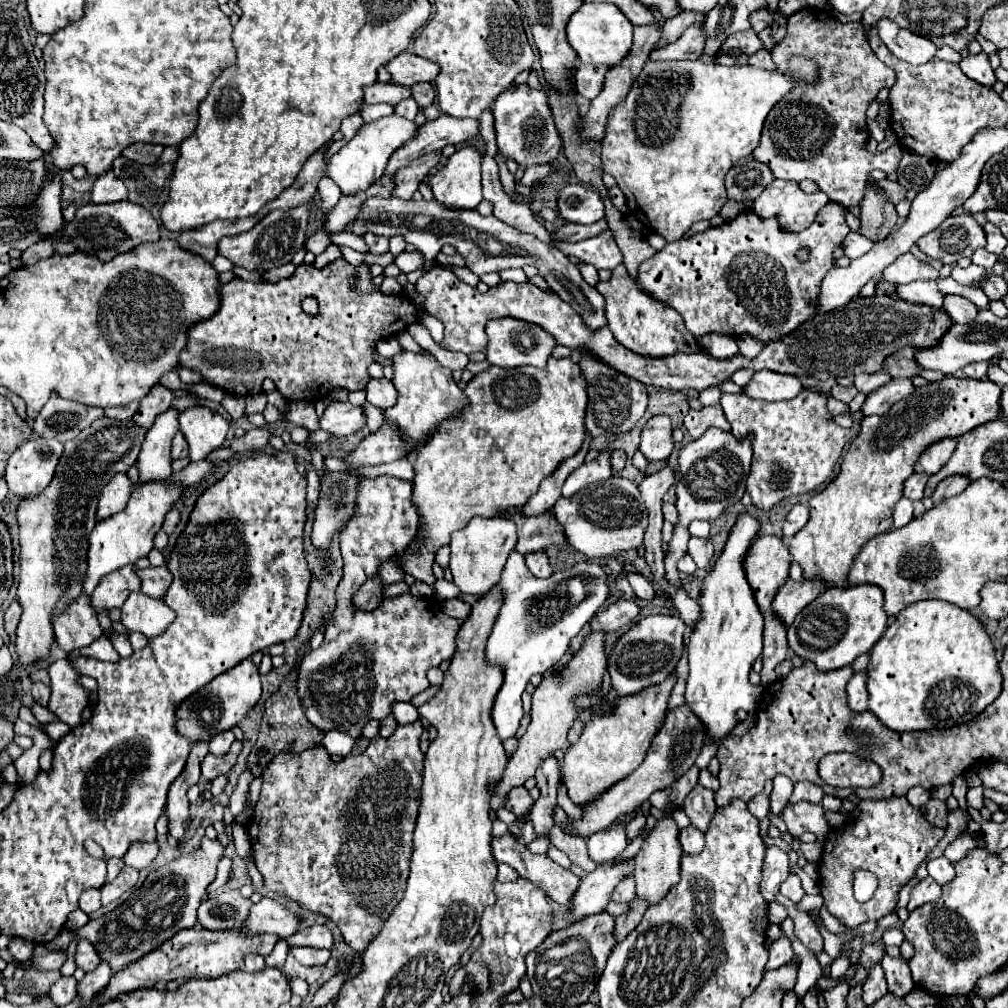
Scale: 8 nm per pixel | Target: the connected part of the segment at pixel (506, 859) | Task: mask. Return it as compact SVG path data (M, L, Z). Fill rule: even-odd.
M505 833L501 837L491 837L491 851L493 851L495 863L507 863L509 867L513 867L517 871L519 877L531 881L537 889L543 889L553 901L557 901L559 905L569 905L571 893L575 893L575 889L581 881L571 871L567 871L567 869L559 867L557 863L553 863L547 855L533 855L523 843L513 839L509 833Z

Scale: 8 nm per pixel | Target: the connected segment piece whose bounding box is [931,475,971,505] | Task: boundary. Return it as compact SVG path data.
M965 475L945 477L945 479L937 485L937 489L935 489L935 493L933 493L931 499L933 499L933 503L937 505L937 503L941 503L941 501L945 501L945 499L949 499L949 497L959 495L963 489L967 489L969 483L971 483L971 479L965 477Z

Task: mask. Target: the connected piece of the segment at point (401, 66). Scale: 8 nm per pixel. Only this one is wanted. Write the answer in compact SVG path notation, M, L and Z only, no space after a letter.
M415 53L397 55L385 69L391 73L391 81L403 87L411 87L419 81L433 81L439 73L439 65L433 65L433 61L425 61Z

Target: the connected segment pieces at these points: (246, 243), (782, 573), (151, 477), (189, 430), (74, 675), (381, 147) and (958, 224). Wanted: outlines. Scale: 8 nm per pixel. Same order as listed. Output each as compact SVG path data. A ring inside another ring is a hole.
M303 205L301 209L289 209L289 211L281 211L277 209L275 213L269 213L265 219L261 219L251 231L235 235L235 237L223 237L219 241L219 255L227 257L233 265L245 267L249 271L259 271L265 273L273 267L281 267L287 265L295 251L299 251L305 245L305 229L309 225L311 219L311 209L313 205Z
M767 535L759 537L747 555L745 571L749 585L755 589L757 605L761 613L769 611L773 597L777 595L779 587L785 585L789 577L791 555L781 537Z
M167 409L153 427L147 431L139 459L137 459L137 469L139 469L139 485L151 483L151 481L165 481L173 469L171 469L171 439L179 431L177 425L177 411Z
M193 405L181 411L179 425L189 443L191 461L201 461L211 451L221 447L229 431L229 421L221 413L201 405Z
M57 659L49 665L49 677L51 677L51 699L47 709L69 727L77 727L81 721L81 711L87 705L89 691L81 689L77 685L77 679L81 677L67 659Z
M397 115L383 117L375 123L365 123L345 147L341 147L335 155L331 155L327 175L335 181L335 185L345 195L357 195L361 191L367 191L375 181L379 181L385 175L385 169L387 169L387 163L393 151L405 141L413 139L415 133L417 133L417 125Z
M951 215L937 229L917 241L919 249L941 263L955 263L961 257L971 257L975 249L985 245L983 227L969 215Z

